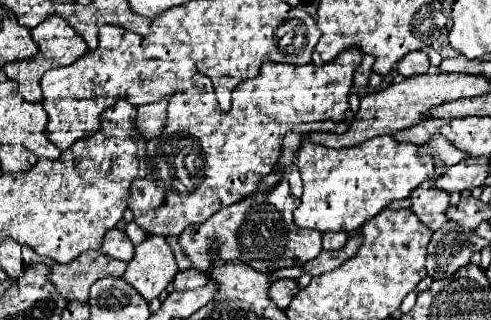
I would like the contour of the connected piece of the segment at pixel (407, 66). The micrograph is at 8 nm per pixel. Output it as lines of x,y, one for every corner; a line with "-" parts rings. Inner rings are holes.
417,51
417,53
407,53
399,63
397,63
397,71
405,77
411,77
415,73
427,73
429,71
429,59
425,51

